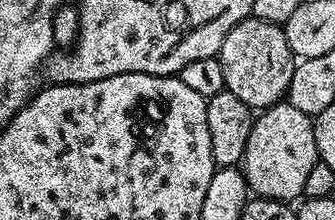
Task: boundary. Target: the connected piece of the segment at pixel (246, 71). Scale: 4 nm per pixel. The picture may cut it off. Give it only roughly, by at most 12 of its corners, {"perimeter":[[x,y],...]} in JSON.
{"perimeter":[[249,19],[218,54],[254,111],[287,98],[298,64],[279,25]]}

